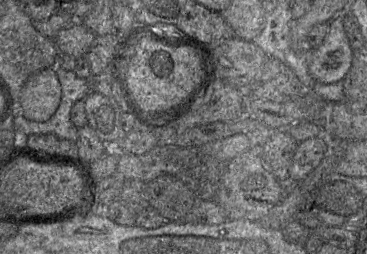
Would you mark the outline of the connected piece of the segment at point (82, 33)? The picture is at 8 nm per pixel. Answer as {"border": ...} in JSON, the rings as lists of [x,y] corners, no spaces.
{"border":[[[73,23],[62,29],[54,42],[60,54],[68,54],[78,59],[86,56],[95,37],[83,23]]]}

